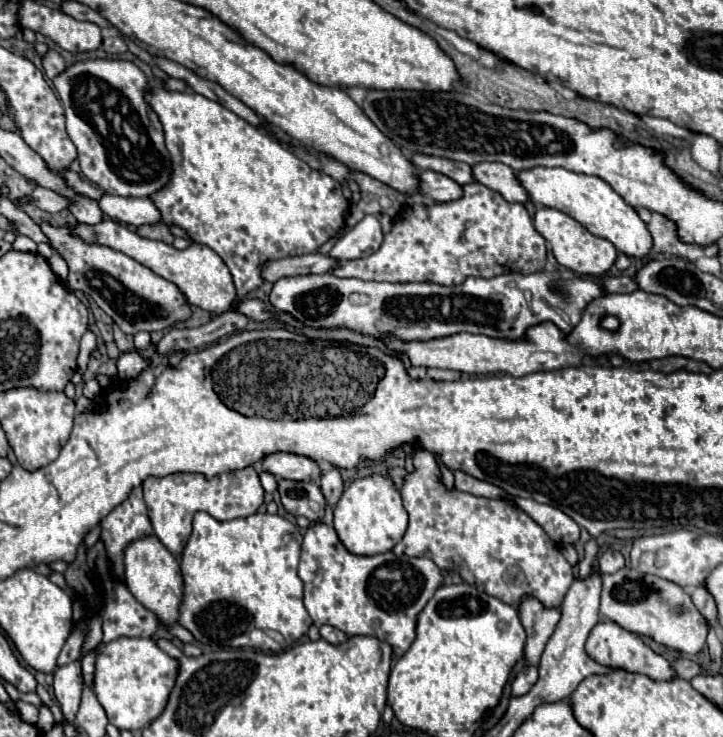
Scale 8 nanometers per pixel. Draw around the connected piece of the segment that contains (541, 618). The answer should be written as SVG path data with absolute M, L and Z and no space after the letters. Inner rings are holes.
M523 597L523 601L519 603L519 617L527 631L525 661L537 665L551 633L555 631L555 625L559 623L561 607L547 609L539 599Z

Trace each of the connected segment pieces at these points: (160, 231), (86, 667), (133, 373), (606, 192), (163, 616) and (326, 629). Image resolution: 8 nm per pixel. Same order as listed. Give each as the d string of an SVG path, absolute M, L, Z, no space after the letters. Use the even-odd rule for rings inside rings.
M157 223L157 225L141 225L139 229L137 229L137 233L141 235L141 237L147 237L147 239L157 239L157 241L163 241L163 243L173 243L173 235L171 235L171 231L167 229L167 225L163 225L163 223Z
M95 647L95 649L91 649L83 659L81 659L81 663L83 663L83 679L85 679L85 685L87 687L93 687L93 673L95 673L95 657L99 655L99 649Z
M139 351L123 353L117 361L117 373L121 379L133 379L137 377L145 367L149 367L149 359L145 359Z
M533 167L533 169L521 171L519 181L527 189L533 203L553 207L553 209L559 209L559 211L571 215L581 225L585 225L595 237L611 241L617 247L617 251L625 253L631 259L641 261L641 259L649 257L649 253L653 249L653 241L647 231L647 225L641 221L637 211L633 207L629 207L623 201L623 197L619 193L615 193L611 189L611 185L607 185L603 179L599 179L595 175L575 173L575 171L569 171L563 167L553 167L553 169Z
M155 535L133 541L125 549L125 571L127 571L127 589L143 607L147 607L159 617L161 627L169 627L179 621L179 607L183 601L181 569L177 559L161 545L161 541Z
M323 625L321 627L321 637L325 639L325 641L329 641L329 643L343 643L345 639L347 639L347 635L343 633L343 631L339 631L339 629L335 629L335 627L331 627L331 625Z

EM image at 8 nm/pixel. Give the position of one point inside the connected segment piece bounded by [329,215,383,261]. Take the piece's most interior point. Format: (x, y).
(366, 235)

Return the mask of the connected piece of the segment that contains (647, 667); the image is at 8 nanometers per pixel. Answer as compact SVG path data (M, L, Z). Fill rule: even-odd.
M601 621L593 627L589 639L587 639L587 645L585 645L587 653L591 659L599 661L601 665L609 665L609 667L617 667L617 669L625 669L625 671L631 671L631 673L643 673L655 681L669 681L669 679L675 679L675 671L671 669L669 661L665 661L661 655L653 653L643 641L639 635L631 633L631 631L625 631L621 629L617 623L613 621Z

